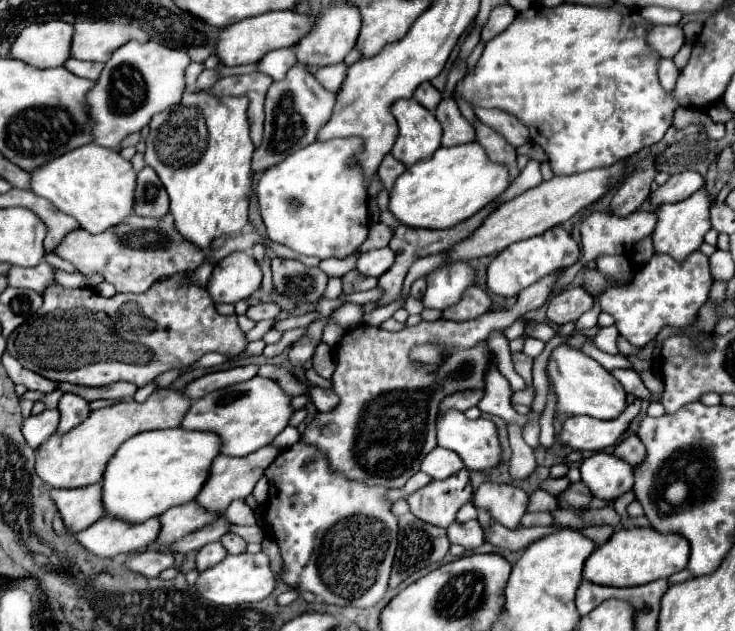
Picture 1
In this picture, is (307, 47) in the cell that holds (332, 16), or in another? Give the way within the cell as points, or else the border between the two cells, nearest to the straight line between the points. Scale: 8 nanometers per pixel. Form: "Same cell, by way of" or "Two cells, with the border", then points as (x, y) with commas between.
Same cell, by way of (320, 32)

